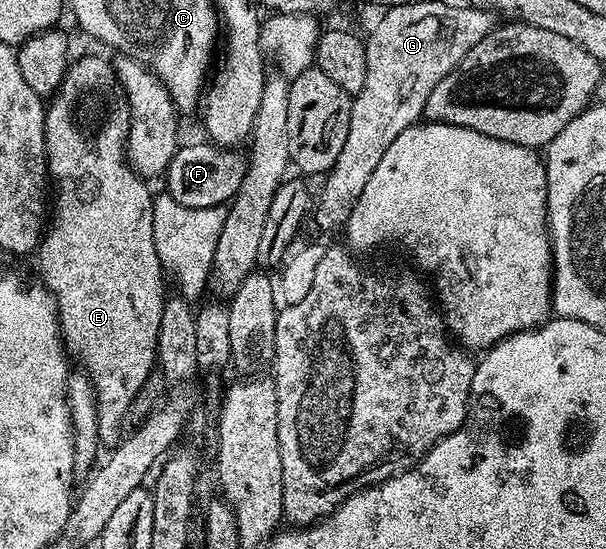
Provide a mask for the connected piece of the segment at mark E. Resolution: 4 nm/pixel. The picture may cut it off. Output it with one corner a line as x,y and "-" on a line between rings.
84,55
73,62
64,75
64,81
55,95
51,96
44,113
46,129
46,157
51,186
54,188
54,206
50,211
50,226
45,230
38,248
40,255
40,275
42,286
56,297
56,316
60,318
60,337
64,341
64,350
90,377
96,390
96,408
98,409
98,433
101,444
115,445
122,438
120,426
136,399
136,394
144,387
152,367
157,366
157,347
159,345
159,326
162,325
162,313
166,293
164,279
166,272
159,261
154,245
154,209
153,192
148,192
149,184
141,179
128,164
128,134
132,124
132,114
128,108
128,97
116,80
116,69
111,62
107,63
100,55

